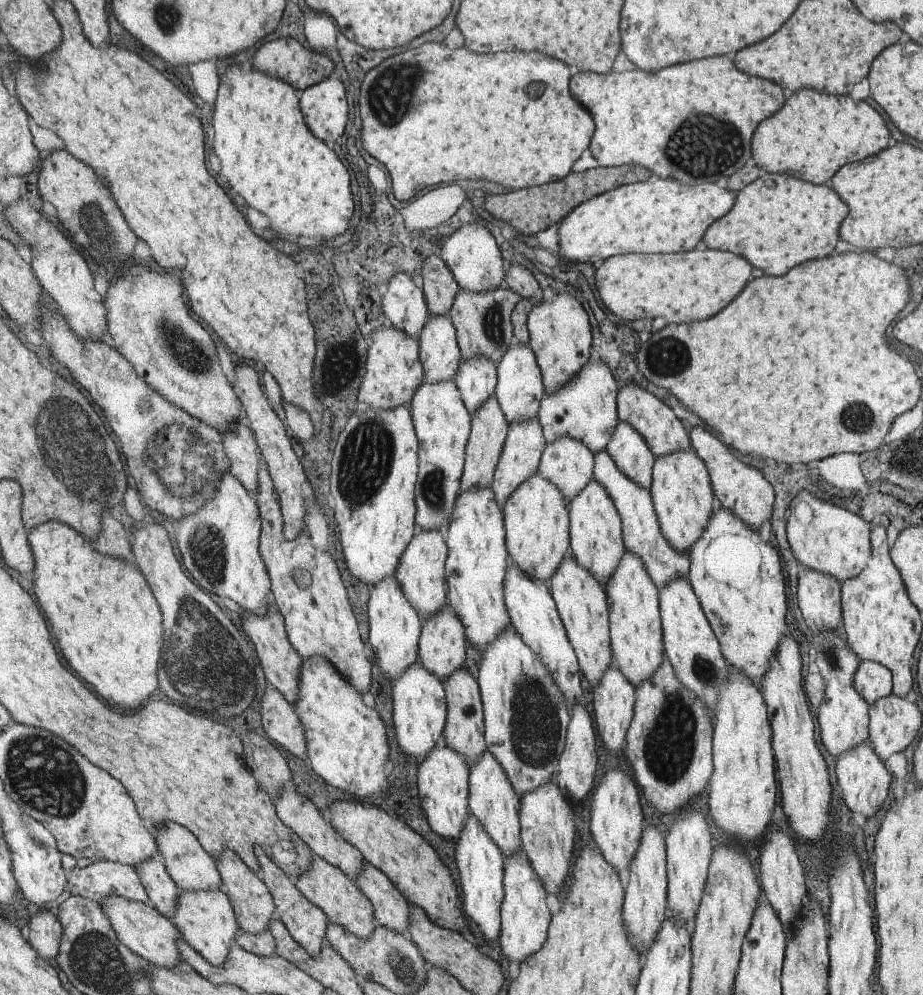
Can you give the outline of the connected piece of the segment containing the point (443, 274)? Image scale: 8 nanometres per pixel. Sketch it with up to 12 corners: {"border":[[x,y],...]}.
{"border":[[441,256],[421,275],[430,313],[446,316],[460,291]]}

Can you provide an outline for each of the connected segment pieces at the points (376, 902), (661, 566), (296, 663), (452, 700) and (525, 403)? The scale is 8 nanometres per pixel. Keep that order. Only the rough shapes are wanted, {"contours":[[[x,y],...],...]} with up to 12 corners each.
{"contours":[[[366,864],[354,882],[376,924],[407,934],[411,906],[384,872]],[[608,451],[594,479],[624,524],[625,550],[658,586],[689,574],[689,556],[665,538],[652,492]],[[275,604],[244,611],[266,681],[294,704],[304,659]],[[466,669],[446,678],[444,744],[469,759],[488,750],[478,683]],[[515,342],[497,366],[496,399],[509,424],[538,417],[544,376]]]}

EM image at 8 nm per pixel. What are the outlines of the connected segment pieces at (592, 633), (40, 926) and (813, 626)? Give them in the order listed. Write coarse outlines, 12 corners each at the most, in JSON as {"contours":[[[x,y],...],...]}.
{"contours":[[[572,555],[548,587],[590,685],[612,662],[609,600]],[[42,909],[30,919],[30,943],[49,961],[61,949],[58,918]],[[798,563],[796,593],[814,632],[838,628],[841,583]]]}

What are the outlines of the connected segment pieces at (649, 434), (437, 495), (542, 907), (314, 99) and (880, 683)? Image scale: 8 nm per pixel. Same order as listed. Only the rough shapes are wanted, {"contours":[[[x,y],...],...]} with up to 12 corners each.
{"contours":[[[634,382],[618,415],[654,456],[688,450],[688,432],[668,403]],[[455,380],[408,406],[418,450],[416,525],[446,530],[472,433]],[[521,849],[506,856],[500,948],[522,963],[546,942],[541,876]],[[328,78],[301,93],[302,114],[322,142],[348,122],[342,82]],[[864,660],[854,688],[868,705],[893,693],[890,670]]]}

